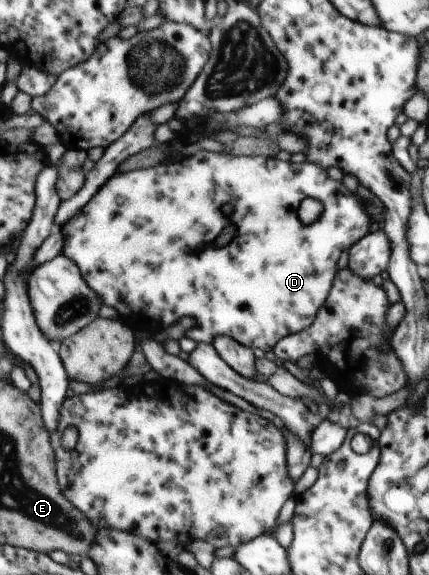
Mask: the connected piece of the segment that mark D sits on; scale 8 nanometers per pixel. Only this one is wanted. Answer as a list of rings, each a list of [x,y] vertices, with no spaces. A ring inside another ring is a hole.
[[[200,150],[191,156],[185,157],[182,161],[173,162],[173,164],[159,163],[153,168],[113,174],[88,203],[73,218],[69,218],[69,222],[61,226],[60,231],[65,237],[62,255],[75,262],[79,267],[83,280],[87,282],[87,286],[99,296],[99,300],[105,306],[115,308],[117,314],[119,314],[119,321],[125,327],[129,327],[134,333],[147,332],[147,334],[154,335],[159,330],[164,330],[177,324],[183,316],[191,316],[191,318],[195,318],[197,326],[187,330],[184,336],[194,340],[196,343],[205,342],[205,344],[212,344],[212,340],[217,334],[225,334],[229,338],[237,340],[243,346],[252,349],[259,348],[259,350],[269,352],[269,350],[273,350],[275,344],[282,338],[303,331],[311,326],[319,312],[319,308],[325,304],[331,286],[333,286],[333,281],[338,271],[337,261],[339,256],[341,256],[341,252],[353,246],[369,233],[371,220],[369,220],[365,209],[364,201],[356,193],[349,192],[342,182],[331,180],[327,171],[315,166],[315,164],[305,161],[302,163],[286,162],[279,160],[276,156],[233,156],[233,154]],[[307,197],[317,198],[323,204],[323,212],[321,212],[317,222],[305,226],[297,218],[297,208],[299,208],[302,199]],[[225,202],[233,202],[233,206],[235,206],[235,214],[231,214],[231,218],[227,218],[221,212],[221,208],[219,208]],[[211,222],[221,222],[221,228],[225,228],[229,222],[233,222],[237,226],[237,236],[231,240],[231,244],[227,244],[223,248],[217,248],[213,244],[213,240],[207,240],[207,230],[211,232],[211,228],[215,228],[215,226],[211,226]]]

